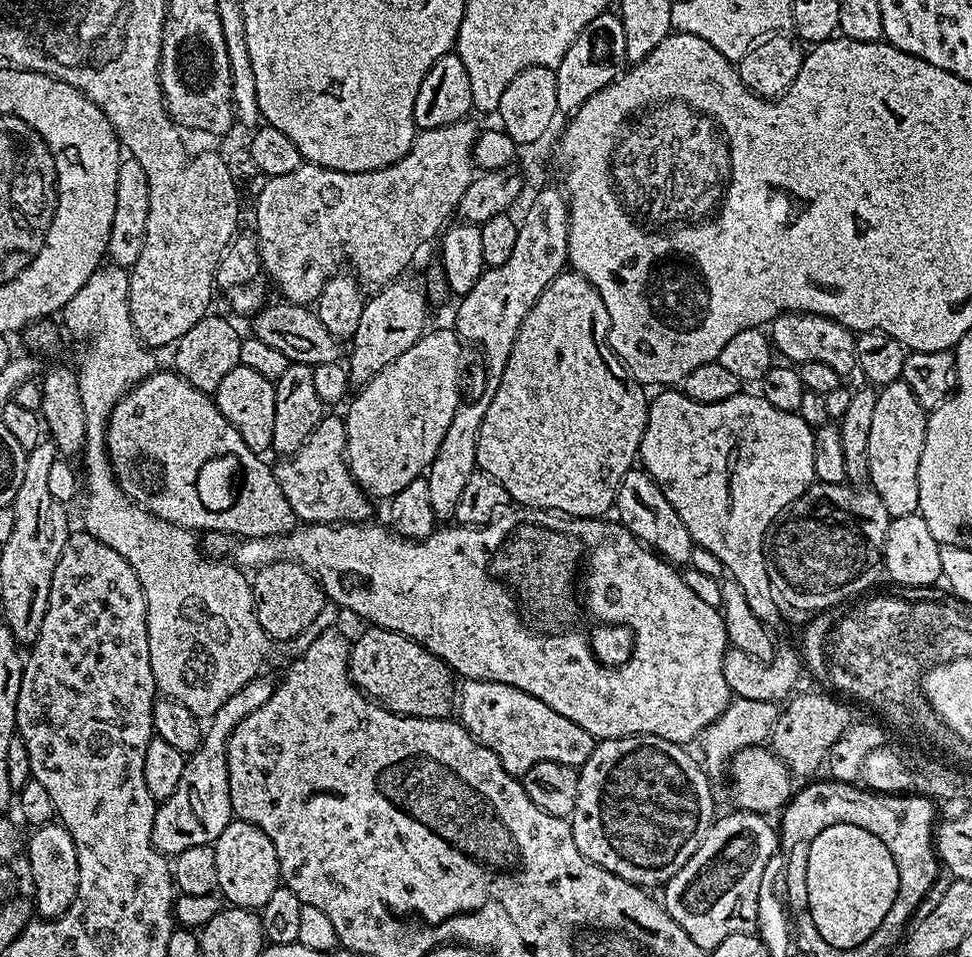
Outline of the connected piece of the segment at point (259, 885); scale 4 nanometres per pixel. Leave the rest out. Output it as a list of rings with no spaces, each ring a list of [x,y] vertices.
[[[233,819],[226,826],[224,834],[217,838],[214,847],[218,862],[218,892],[229,905],[258,910],[269,900],[270,894],[281,887],[274,842],[270,842],[270,838],[266,838],[258,826],[247,824],[245,820]]]

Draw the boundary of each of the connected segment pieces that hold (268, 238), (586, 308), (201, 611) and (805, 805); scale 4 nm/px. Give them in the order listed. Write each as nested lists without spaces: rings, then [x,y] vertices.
[[[465,118],[447,124],[441,128],[425,128],[417,131],[416,140],[412,144],[412,149],[401,158],[398,162],[394,162],[385,168],[375,168],[369,172],[339,172],[338,170],[330,170],[323,168],[317,164],[304,162],[300,168],[293,170],[290,174],[281,174],[277,177],[269,176],[265,182],[265,189],[254,197],[256,204],[256,228],[254,227],[254,235],[256,241],[260,244],[260,266],[263,275],[272,279],[272,284],[281,292],[283,299],[289,304],[302,304],[305,306],[315,305],[316,299],[322,294],[322,290],[326,286],[326,282],[330,277],[335,276],[337,272],[345,267],[351,269],[361,285],[368,286],[373,284],[373,289],[379,290],[385,284],[391,284],[399,281],[400,276],[408,268],[408,263],[416,256],[416,251],[423,246],[427,240],[435,241],[441,235],[442,229],[449,223],[448,215],[455,213],[460,207],[462,198],[466,194],[466,186],[470,186],[474,175],[474,149],[478,139],[478,131],[476,132],[476,124],[472,118]]]
[[[565,270],[546,286],[546,290],[538,298],[538,302],[526,314],[522,326],[518,330],[518,338],[510,350],[510,358],[504,367],[502,378],[498,382],[498,390],[491,393],[488,409],[482,418],[482,427],[478,430],[477,469],[494,477],[499,484],[506,486],[509,501],[525,508],[543,508],[546,512],[563,514],[569,518],[600,518],[613,511],[618,486],[622,486],[622,478],[634,467],[640,455],[642,434],[648,421],[649,397],[644,397],[645,385],[628,375],[627,368],[616,355],[610,343],[610,321],[606,314],[606,306],[602,302],[600,292],[590,286],[586,277],[578,272]]]
[[[108,262],[94,270],[90,278],[86,278],[86,286],[66,302],[62,309],[64,324],[70,331],[76,332],[80,340],[88,343],[84,352],[84,361],[78,367],[78,390],[82,398],[84,411],[84,472],[88,475],[88,493],[84,496],[83,531],[88,532],[98,542],[106,542],[122,558],[130,562],[134,574],[138,574],[138,582],[142,582],[142,590],[148,603],[148,637],[150,638],[150,670],[154,670],[156,687],[167,699],[182,702],[190,714],[198,718],[211,718],[218,714],[222,702],[230,698],[246,682],[261,675],[264,655],[268,652],[270,637],[262,630],[254,610],[252,597],[252,580],[235,563],[221,562],[202,554],[198,547],[198,536],[193,529],[183,528],[174,522],[166,522],[146,508],[140,508],[126,495],[112,474],[112,466],[108,462],[106,441],[108,438],[108,418],[114,406],[126,395],[129,388],[140,384],[146,377],[158,370],[157,353],[141,340],[134,330],[130,318],[130,302],[128,301],[129,269],[119,268],[117,264]]]
[[[823,779],[817,784],[806,785],[801,792],[799,789],[789,799],[782,812],[784,821],[778,824],[778,840],[781,845],[791,846],[803,840],[810,841],[822,830],[835,824],[862,826],[862,830],[871,830],[872,816],[876,816],[876,808],[872,808],[872,791],[856,784],[843,784],[841,780]]]

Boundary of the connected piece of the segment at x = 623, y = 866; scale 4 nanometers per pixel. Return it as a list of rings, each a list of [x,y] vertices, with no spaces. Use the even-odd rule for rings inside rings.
[[[623,736],[617,740],[602,740],[597,743],[596,749],[590,754],[590,758],[584,764],[579,765],[578,771],[578,802],[574,802],[574,814],[570,818],[572,833],[574,834],[574,846],[590,862],[602,866],[610,874],[622,878],[631,884],[639,884],[645,889],[652,890],[652,887],[663,886],[672,881],[674,874],[690,862],[694,850],[698,850],[704,836],[712,828],[714,815],[712,816],[712,784],[709,773],[688,753],[687,747],[670,742],[666,738],[657,736]]]

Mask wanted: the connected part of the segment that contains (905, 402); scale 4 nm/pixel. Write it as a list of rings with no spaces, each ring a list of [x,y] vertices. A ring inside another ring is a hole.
[[[898,379],[893,384],[883,385],[877,391],[877,404],[874,405],[874,419],[870,426],[870,478],[868,484],[871,491],[882,498],[882,506],[886,506],[889,517],[914,516],[919,513],[918,502],[918,466],[922,462],[922,446],[926,442],[926,426],[928,418],[926,409],[920,405],[918,398],[906,386],[903,380]]]

